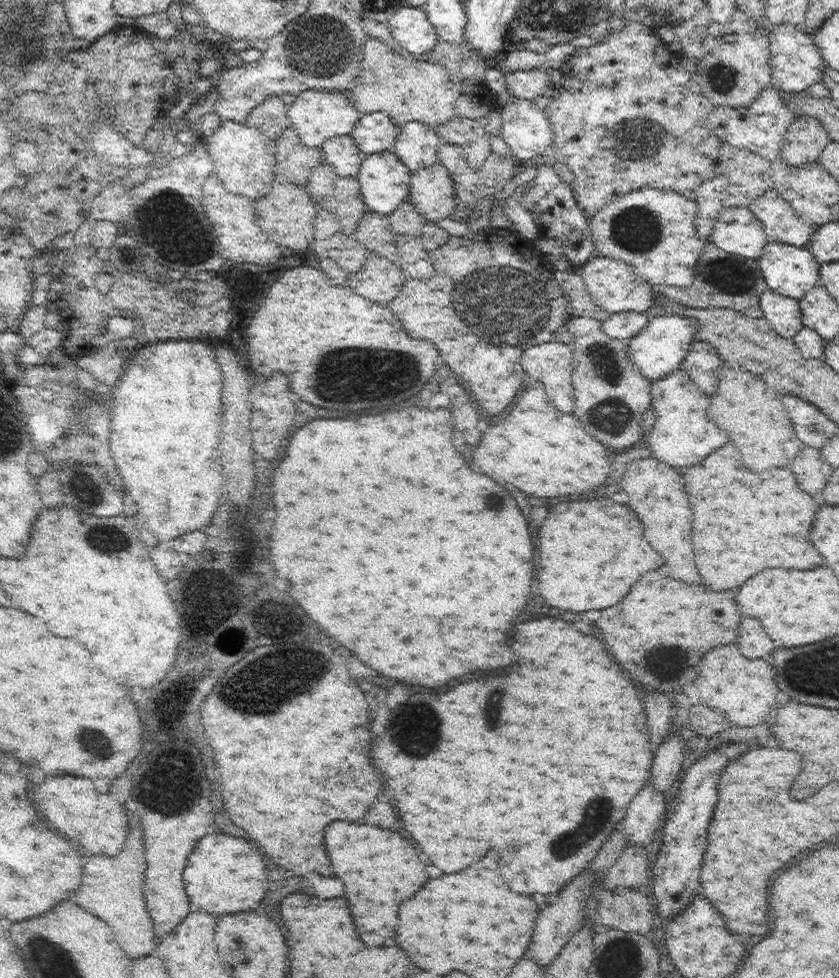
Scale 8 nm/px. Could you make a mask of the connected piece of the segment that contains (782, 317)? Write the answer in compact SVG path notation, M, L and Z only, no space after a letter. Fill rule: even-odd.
M767 289L759 296L759 307L773 331L780 336L794 337L803 327L799 299Z

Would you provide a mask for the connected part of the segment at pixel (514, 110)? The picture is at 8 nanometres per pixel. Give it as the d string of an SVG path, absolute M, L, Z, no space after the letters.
M514 98L502 106L500 134L514 156L530 164L539 154L549 151L552 137L550 121L533 101Z

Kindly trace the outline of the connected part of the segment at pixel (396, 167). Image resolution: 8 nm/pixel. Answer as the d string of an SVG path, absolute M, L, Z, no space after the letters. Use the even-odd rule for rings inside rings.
M392 149L363 156L356 176L366 209L376 211L380 215L394 212L398 204L409 198L411 173Z

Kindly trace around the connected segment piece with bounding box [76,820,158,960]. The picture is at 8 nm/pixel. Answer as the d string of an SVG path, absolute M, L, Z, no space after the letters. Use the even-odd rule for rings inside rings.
M130 820L130 832L120 856L90 856L84 864L84 876L80 890L76 892L76 902L90 914L108 922L112 932L118 936L120 948L134 960L140 956L155 954L158 942L154 938L152 919L146 910L143 896L146 859L144 858L144 840L138 820ZM154 940L154 942L152 942Z

